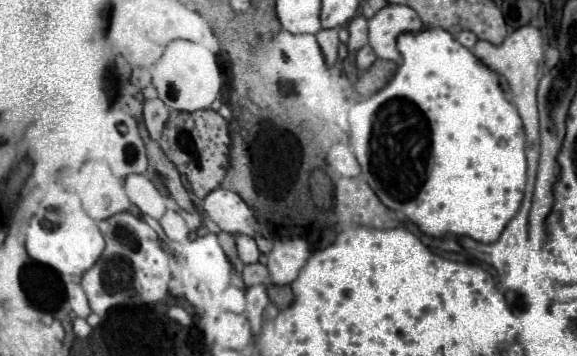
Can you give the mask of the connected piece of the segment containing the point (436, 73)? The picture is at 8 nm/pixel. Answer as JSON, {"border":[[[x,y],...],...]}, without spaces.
{"border":[[[422,27],[420,31],[404,31],[396,39],[396,49],[402,57],[402,63],[398,65],[394,77],[374,95],[368,99],[358,101],[350,111],[350,143],[354,149],[354,155],[362,169],[362,179],[372,187],[372,191],[378,195],[378,199],[392,211],[404,213],[424,235],[442,239],[446,235],[454,237],[470,237],[480,243],[494,243],[506,223],[516,215],[522,203],[522,193],[526,187],[526,135],[522,127],[522,119],[516,111],[516,107],[504,97],[504,91],[500,87],[500,77],[496,71],[492,71],[488,65],[482,63],[480,57],[472,53],[472,49],[464,47],[450,31],[440,27]]]}

